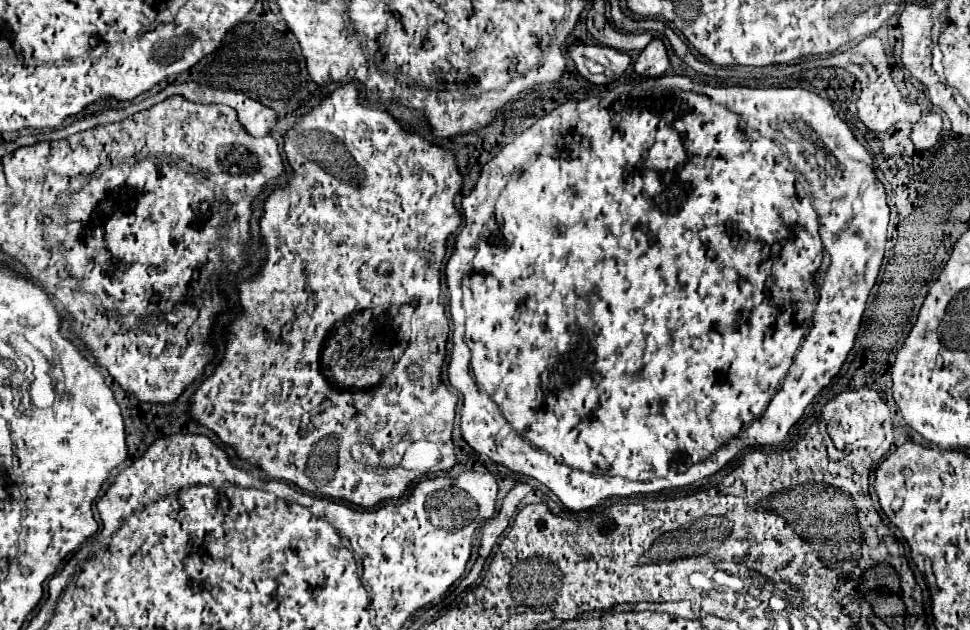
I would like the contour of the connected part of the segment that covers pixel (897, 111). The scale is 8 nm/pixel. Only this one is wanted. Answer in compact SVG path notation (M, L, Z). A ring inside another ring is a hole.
M892 76L890 80L882 80L878 84L880 78L862 78L860 84L862 84L862 94L856 103L858 109L858 118L864 122L864 126L868 130L874 130L874 132L886 132L894 122L898 120L910 120L910 122L918 122L922 112L920 112L920 106L916 102L906 102L906 106L902 108L902 96L898 92L898 88L894 86L892 82Z

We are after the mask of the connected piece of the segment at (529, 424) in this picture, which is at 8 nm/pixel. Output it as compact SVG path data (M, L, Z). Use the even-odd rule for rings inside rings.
M665 75L665 76L661 76L661 77L658 77L658 78L648 78L648 79L645 79L645 80L643 80L643 81L642 81L642 82L641 82L641 83L640 83L640 84L620 84L620 86L616 86L616 88L612 88L612 90L608 90L608 92L604 92L604 94L602 94L602 96L600 96L600 95L598 95L598 96L589 96L589 97L587 97L587 98L586 98L586 100L580 100L580 102L567 102L567 103L566 103L566 104L562 104L562 105L560 105L560 108L556 108L556 110L554 110L554 112L550 112L550 114L548 114L548 116L543 116L543 117L542 117L542 118L540 118L540 120L538 120L538 122L536 122L536 124L534 124L534 126L532 126L532 128L528 128L528 130L526 130L526 132L524 132L524 134L520 134L520 136L518 136L518 138L516 138L516 140L514 140L514 142L512 142L512 144L508 144L508 146L506 146L506 148L504 148L504 150L502 150L502 152L500 152L500 154L498 154L498 156L496 156L496 158L492 158L492 160L490 160L490 162L488 162L488 164L486 164L486 166L484 166L484 168L482 168L482 174L480 174L480 178L478 178L478 182L476 182L476 186L474 186L474 190L472 190L472 192L470 192L470 196L466 196L466 198L464 198L464 200L462 200L462 210L464 210L464 226L462 226L462 230L460 230L460 234L458 234L458 238L456 238L456 250L454 250L454 254L452 254L452 258L450 258L450 260L448 260L448 264L446 264L446 278L448 278L448 288L450 288L450 312L452 312L452 322L454 322L454 332L452 332L452 342L454 342L454 350L452 350L452 360L450 360L450 366L448 366L448 378L450 378L450 384L452 384L452 388L456 388L456 390L458 390L458 392L460 392L460 394L462 394L462 398L463 398L463 407L462 407L462 408L461 408L461 412L460 412L460 415L461 415L461 416L460 416L460 429L461 429L461 432L462 432L462 436L464 436L464 440L466 440L466 442L468 442L468 444L470 444L470 448L474 448L474 450L478 450L478 454L480 454L480 456L486 456L486 458L490 458L490 460L492 460L492 462L496 462L496 464L502 464L502 466L506 466L506 468L510 468L510 470L512 470L512 472L518 472L518 474L524 474L524 476L530 476L530 478L536 478L536 480L538 480L538 482L542 482L542 484L544 484L544 486L546 486L546 488L550 488L550 490L552 490L552 492L554 492L554 494L556 494L556 496L558 496L558 498L560 498L560 502L562 502L562 504L564 504L564 506L566 506L566 508L570 508L570 510L586 510L586 508L590 508L590 506L594 506L594 504L598 504L598 502L602 502L602 500L604 500L604 498L609 498L609 497L629 497L629 496L632 496L632 495L635 495L635 494L647 494L647 493L656 493L656 492L660 492L660 491L662 491L662 490L663 490L663 489L664 489L664 488L672 488L672 486L677 486L677 488L680 488L680 487L685 487L685 486L688 486L688 485L691 485L691 484L692 484L692 482L696 482L696 480L700 480L700 478L706 478L706 476L710 476L710 474L714 474L714 472L718 472L718 470L720 470L720 468L724 468L724 466L726 466L726 464L728 464L728 462L730 462L730 460L732 460L732 458L734 458L734 456L736 456L736 454L738 454L738 452L740 452L740 450L744 450L744 448L748 448L748 446L760 446L760 444L762 444L762 446L772 446L772 444L778 444L778 442L782 442L782 440L784 440L784 438L786 438L786 434L788 434L788 430L790 430L790 428L792 428L792 426L794 426L794 424L796 424L796 422L798 422L798 420L800 420L800 416L802 416L802 414L804 414L804 410L806 410L806 406L808 406L808 404L810 404L810 402L812 402L812 400L814 400L814 396L816 396L816 394L818 394L818 392L820 392L820 390L822 390L822 388L824 388L824 386L826 386L826 384L828 384L828 382L830 382L830 380L832 380L832 376L836 376L836 374L838 374L838 370L840 370L840 368L842 368L842 364L844 364L844 360L846 360L846 356L848 356L848 352L850 352L850 350L852 350L852 346L854 346L854 340L856 340L856 334L858 334L858 330L860 330L860 320L862 320L862 314L864 314L864 308L866 308L866 300L868 300L868 295L869 295L869 294L870 294L870 290L872 290L872 286L874 286L874 282L876 282L876 276L878 276L878 270L880 270L880 264L882 264L882 258L884 258L884 246L886 246L886 226L888 226L888 214L890 214L890 208L888 208L888 204L886 204L886 192L884 192L884 186L882 186L882 182L880 182L880 180L878 180L878 178L876 178L876 174L874 174L874 162L872 162L872 156L870 156L870 154L868 154L868 152L866 152L866 148L864 148L864 146L862 146L862 144L860 144L860 142L858 142L858 140L856 140L856 138L854 138L854 134L852 134L852 132L850 132L850 128L848 128L848 126L846 126L846 124L844 124L844 122L842 122L842 120L840 120L840 116L838 116L838 114L836 114L836 112L834 112L834 108L832 108L832 106L830 106L830 102L828 102L828 100L824 100L824 98L820 98L820 96L818 96L818 94L814 94L814 92L808 92L808 90L802 90L802 88L762 88L762 90L760 90L760 88L738 88L738 86L724 86L724 88L712 88L712 86L706 86L706 84L700 84L700 82L694 82L694 80L692 80L692 79L691 79L691 78L689 78L689 77L686 77L686 76L680 76L680 75ZM824 250L826 250L826 252L828 252L828 254L830 254L830 258L832 258L832 262L830 262L830 266L828 266L828 270L826 270L826 272L822 272L822 271L821 271L821 270L820 270L820 267L821 267L821 264L822 264L822 254L823 254L823 251L824 251ZM672 472L673 472L673 473L674 473L674 475L673 475L673 476L671 476L671 477L670 477L670 478L664 478L664 479L653 479L653 480L652 480L652 478L662 478L662 477L666 477L666 476L667 476L667 475L668 475L668 474L669 474L669 473L672 473Z

